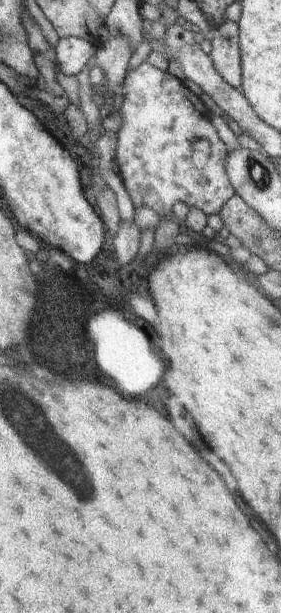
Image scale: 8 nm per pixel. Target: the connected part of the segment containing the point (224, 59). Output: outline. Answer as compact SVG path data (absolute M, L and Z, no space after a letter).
M228 20L223 26L215 29L212 45L211 58L213 59L215 70L234 89L242 87L237 23Z

